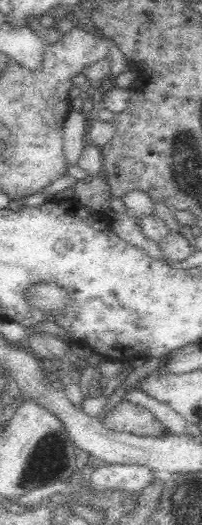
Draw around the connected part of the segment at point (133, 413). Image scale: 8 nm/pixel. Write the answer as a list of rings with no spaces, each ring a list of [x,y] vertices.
[[[124,399],[100,420],[110,431],[150,437],[167,434],[162,422],[157,420],[152,412],[142,408],[142,405],[138,406]]]

